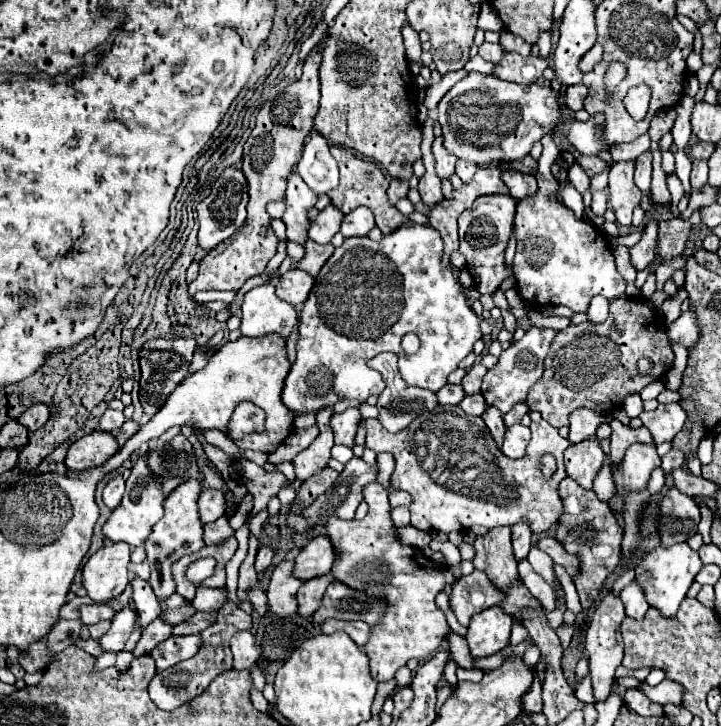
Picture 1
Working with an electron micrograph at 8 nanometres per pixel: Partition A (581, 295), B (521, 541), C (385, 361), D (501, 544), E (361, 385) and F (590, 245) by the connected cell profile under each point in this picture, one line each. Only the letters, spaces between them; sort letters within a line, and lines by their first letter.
A F
B
C
D
E

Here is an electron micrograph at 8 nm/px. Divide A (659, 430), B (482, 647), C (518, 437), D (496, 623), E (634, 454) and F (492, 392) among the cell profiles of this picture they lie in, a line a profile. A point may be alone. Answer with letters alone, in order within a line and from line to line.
A
B D
C
E
F

